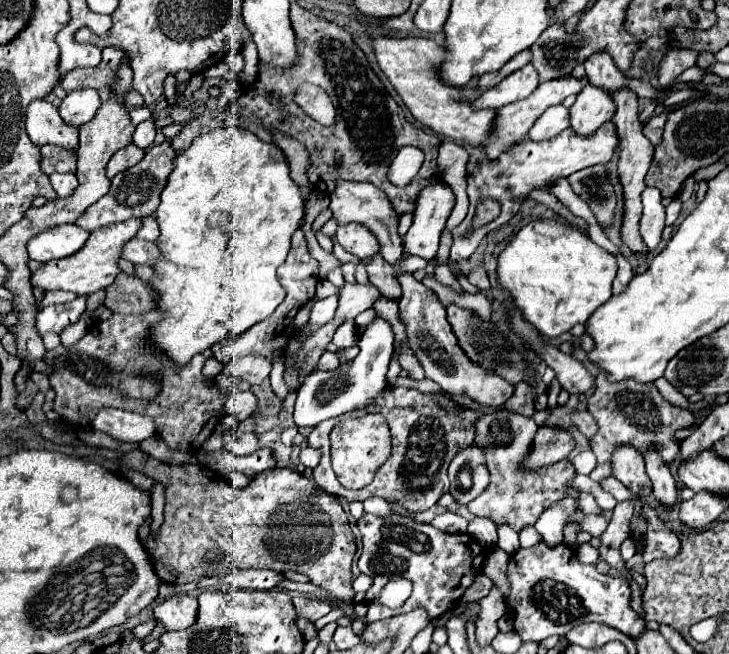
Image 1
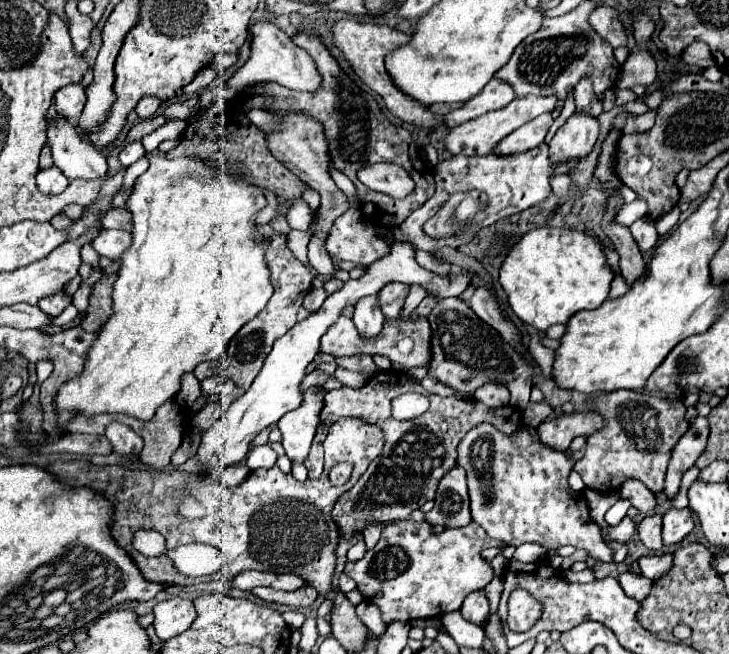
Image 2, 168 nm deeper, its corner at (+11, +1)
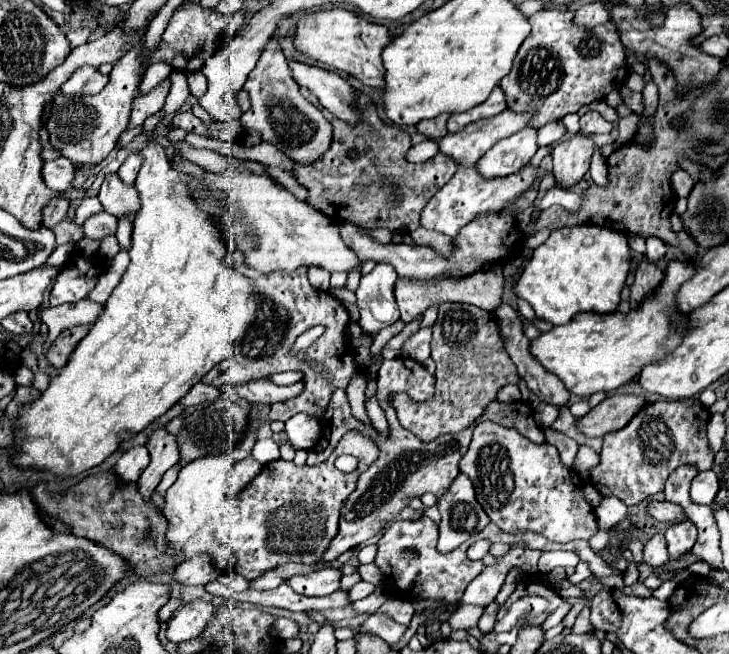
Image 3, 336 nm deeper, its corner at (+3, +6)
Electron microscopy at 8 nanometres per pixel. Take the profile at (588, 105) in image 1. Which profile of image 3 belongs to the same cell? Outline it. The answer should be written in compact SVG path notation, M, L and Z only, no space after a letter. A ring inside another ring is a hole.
M586 133L570 135L568 139L554 145L554 149L552 149L554 177L564 187L578 183L590 169L594 149L596 149L596 143L594 143L592 135L586 135Z

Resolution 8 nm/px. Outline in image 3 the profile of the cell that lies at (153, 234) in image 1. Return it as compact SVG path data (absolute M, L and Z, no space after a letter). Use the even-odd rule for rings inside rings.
M86 197L86 199L78 205L78 209L76 209L74 223L76 223L76 225L82 225L90 215L96 215L96 213L100 213L100 211L104 211L102 203L100 203L96 197Z

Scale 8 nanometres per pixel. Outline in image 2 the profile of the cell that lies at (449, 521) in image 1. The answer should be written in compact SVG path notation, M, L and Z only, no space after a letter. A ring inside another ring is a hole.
M368 524L366 530L362 532L364 536L364 544L366 544L366 550L372 550L380 538L380 532L382 532L382 526L384 524Z

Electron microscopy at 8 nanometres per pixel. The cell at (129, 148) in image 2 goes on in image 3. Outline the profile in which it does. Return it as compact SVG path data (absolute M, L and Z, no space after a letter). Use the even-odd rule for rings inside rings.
M142 149L130 151L128 157L126 157L126 161L122 163L122 167L118 169L118 175L120 175L120 179L124 179L124 183L134 183L136 181L138 169L140 169L140 165L144 161L144 157L140 153L142 153Z

